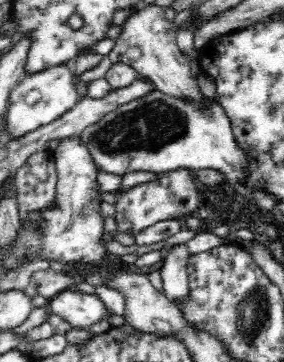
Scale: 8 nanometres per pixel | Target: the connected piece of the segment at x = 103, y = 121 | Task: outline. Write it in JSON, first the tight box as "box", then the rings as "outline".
{"box":[72,90,259,187],"outline":[[[159,90],[101,115],[72,139],[75,144],[87,148],[99,175],[123,177],[139,171],[159,174],[190,167],[195,173],[203,169],[221,171],[231,187],[248,186],[254,180],[255,165],[259,163],[258,155],[235,137],[230,119],[220,103],[211,108],[210,113],[199,113]]]}

